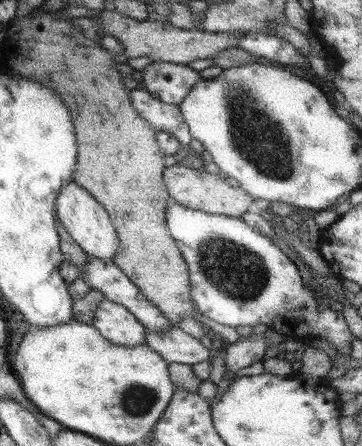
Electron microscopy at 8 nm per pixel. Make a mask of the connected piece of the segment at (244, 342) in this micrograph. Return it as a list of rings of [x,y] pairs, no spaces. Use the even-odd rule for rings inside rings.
[[[263,330],[242,336],[237,343],[225,345],[223,352],[226,375],[234,377],[240,369],[249,367],[256,361],[262,361],[267,348],[268,339],[264,336]]]

